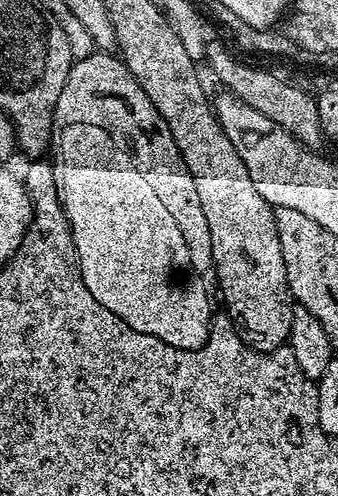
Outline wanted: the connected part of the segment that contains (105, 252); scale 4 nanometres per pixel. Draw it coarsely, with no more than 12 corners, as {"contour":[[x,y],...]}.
{"contour":[[114,52],[55,108],[89,295],[133,331],[211,334],[209,223]]}

